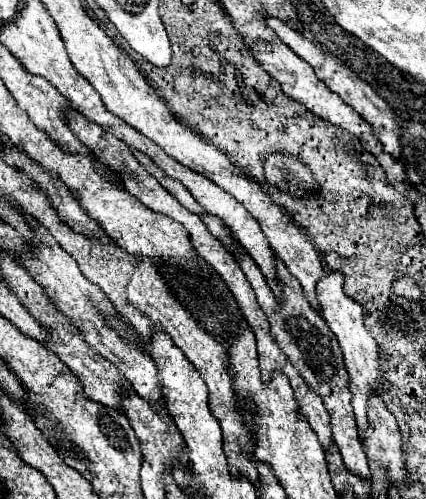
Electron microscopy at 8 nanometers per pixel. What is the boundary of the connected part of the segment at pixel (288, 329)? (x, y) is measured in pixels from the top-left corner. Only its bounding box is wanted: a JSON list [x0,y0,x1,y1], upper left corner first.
[232,245,370,481]

